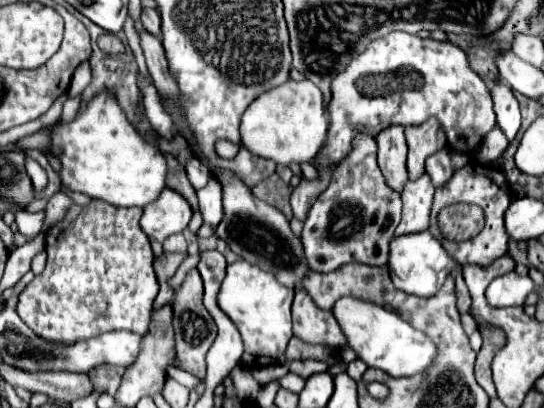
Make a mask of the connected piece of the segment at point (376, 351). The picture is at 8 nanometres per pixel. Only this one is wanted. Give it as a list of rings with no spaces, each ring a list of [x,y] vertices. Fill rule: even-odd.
[[[342,298],[340,302],[336,302],[332,312],[342,326],[348,344],[358,352],[358,358],[362,358],[368,366],[380,368],[394,378],[408,378],[424,374],[430,366],[436,364],[438,352],[432,338],[410,326],[396,312],[356,298]]]

